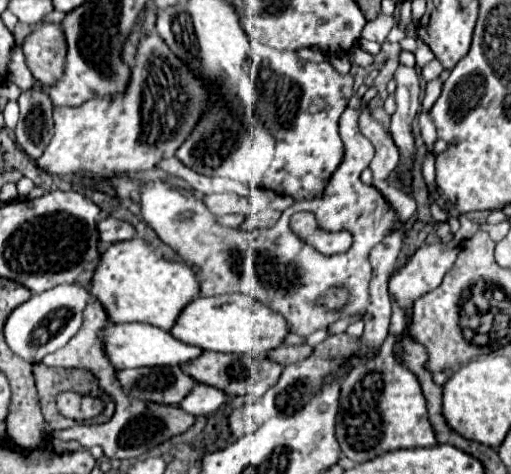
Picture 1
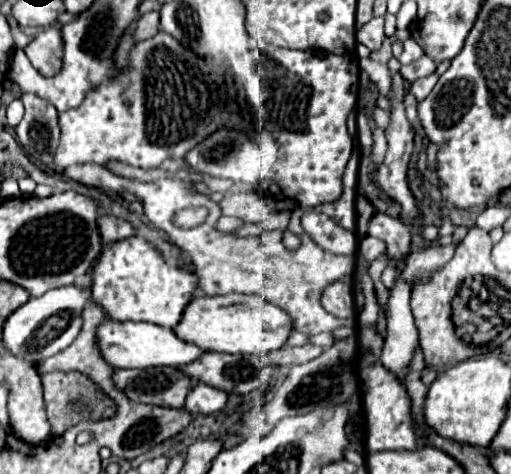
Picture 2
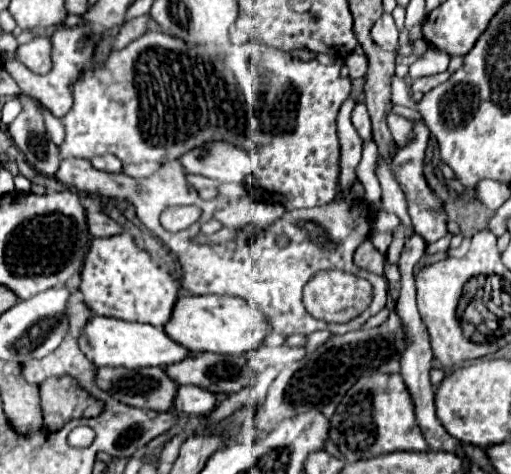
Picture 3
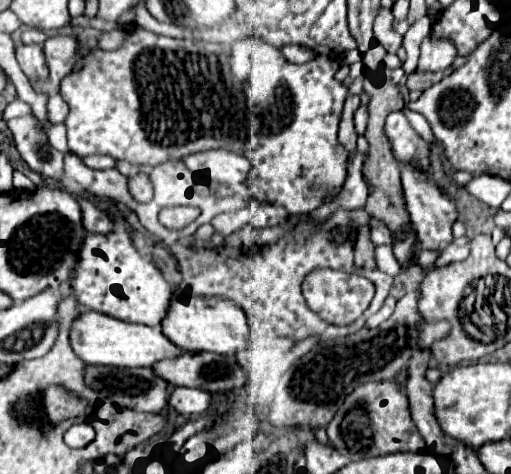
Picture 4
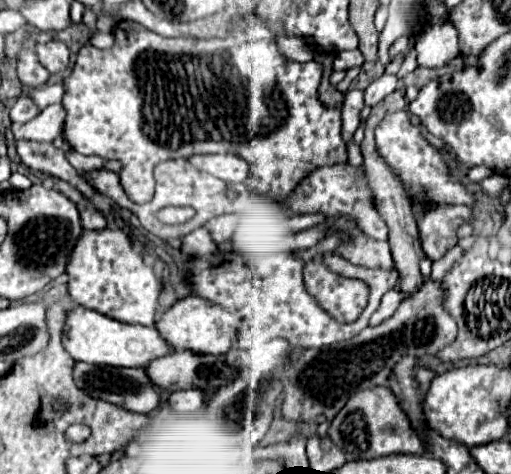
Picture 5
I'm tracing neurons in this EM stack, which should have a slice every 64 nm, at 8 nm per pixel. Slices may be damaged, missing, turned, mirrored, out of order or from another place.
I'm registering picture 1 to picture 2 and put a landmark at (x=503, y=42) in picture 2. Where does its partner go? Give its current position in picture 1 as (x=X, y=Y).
(x=510, y=42)

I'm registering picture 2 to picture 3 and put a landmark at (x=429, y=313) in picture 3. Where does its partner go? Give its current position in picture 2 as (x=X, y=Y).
(x=421, y=313)

